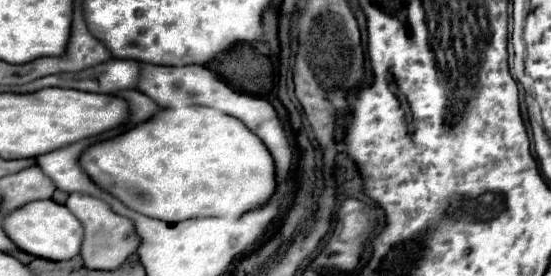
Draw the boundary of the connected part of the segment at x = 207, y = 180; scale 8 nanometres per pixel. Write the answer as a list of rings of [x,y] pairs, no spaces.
[[[183,105],[161,109],[151,121],[137,125],[115,139],[91,145],[79,161],[99,187],[115,195],[121,203],[133,211],[167,223],[179,223],[195,217],[239,219],[241,215],[267,205],[277,191],[275,161],[265,143],[237,117],[209,107]]]

